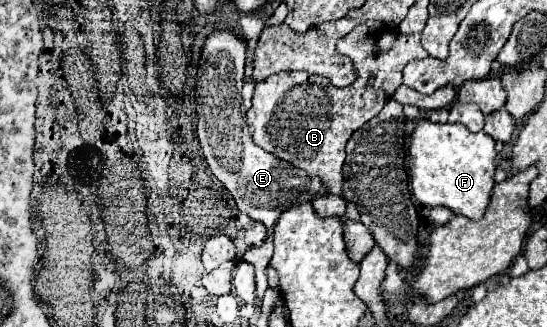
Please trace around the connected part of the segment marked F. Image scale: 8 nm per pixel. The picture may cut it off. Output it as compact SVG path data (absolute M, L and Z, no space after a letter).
M428 118L418 120L416 130L410 136L410 190L414 198L422 206L446 206L454 214L478 220L486 212L486 206L490 202L490 194L494 188L494 172L496 172L496 150L494 150L494 140L484 134L484 132L470 132L466 126L458 124L434 124Z

